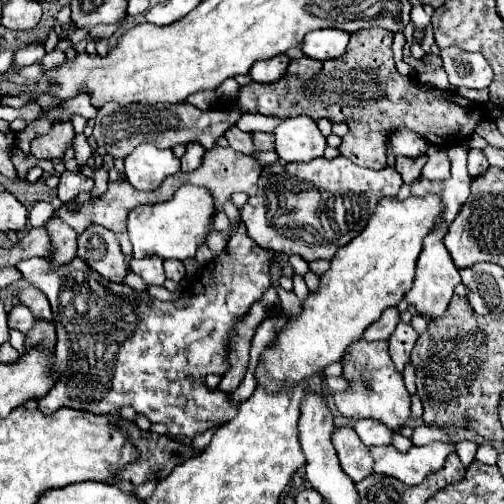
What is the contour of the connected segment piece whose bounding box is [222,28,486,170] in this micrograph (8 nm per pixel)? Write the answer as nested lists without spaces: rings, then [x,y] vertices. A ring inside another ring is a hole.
[[[366,30],[350,36],[350,44],[340,58],[334,60],[312,60],[298,56],[290,60],[286,74],[270,84],[250,82],[242,86],[238,96],[224,110],[242,110],[242,112],[260,112],[278,118],[292,118],[306,114],[312,120],[328,118],[330,122],[346,122],[347,134],[342,138],[340,156],[350,158],[358,166],[372,170],[386,168],[386,148],[390,134],[408,128],[420,134],[428,144],[438,148],[450,148],[456,144],[466,144],[474,134],[476,126],[486,120],[486,112],[476,104],[464,102],[460,96],[450,90],[438,90],[432,86],[420,84],[414,76],[402,76],[396,70],[392,56],[392,32]],[[266,94],[266,102],[260,98]]]

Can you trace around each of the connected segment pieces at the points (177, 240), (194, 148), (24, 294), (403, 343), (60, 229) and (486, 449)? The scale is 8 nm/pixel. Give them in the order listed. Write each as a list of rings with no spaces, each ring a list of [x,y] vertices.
[[[192,184],[178,188],[174,198],[168,202],[134,208],[134,212],[128,214],[128,238],[134,248],[134,258],[148,258],[156,254],[162,260],[186,260],[194,256],[196,248],[206,240],[210,232],[212,216],[214,202],[210,200],[210,194],[206,194],[204,188],[194,188]]]
[[[190,142],[186,146],[186,154],[182,156],[182,172],[192,172],[202,164],[202,156],[204,156],[204,148],[198,142]]]
[[[22,286],[18,290],[18,300],[32,310],[32,314],[34,314],[36,320],[48,320],[48,322],[52,322],[50,302],[46,300],[46,296],[42,292],[38,292],[38,288],[34,288],[34,286]]]
[[[400,322],[394,330],[394,334],[390,336],[388,344],[390,344],[390,358],[396,364],[398,370],[402,370],[408,360],[410,360],[410,352],[414,348],[414,342],[418,340],[418,334],[414,332],[414,328],[410,324]]]
[[[50,218],[46,224],[50,238],[54,240],[54,256],[52,256],[52,264],[64,264],[68,260],[72,260],[76,256],[76,236],[74,232],[70,232],[70,228],[66,228],[66,224],[58,224],[58,218]]]
[[[480,445],[477,449],[475,460],[487,465],[495,465],[498,452],[490,445]]]

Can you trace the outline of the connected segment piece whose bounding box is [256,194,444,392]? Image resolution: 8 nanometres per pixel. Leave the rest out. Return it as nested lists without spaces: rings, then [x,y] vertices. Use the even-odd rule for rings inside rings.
[[[436,194],[410,196],[406,200],[382,198],[364,232],[336,252],[330,262],[330,270],[320,278],[320,288],[310,292],[310,296],[304,300],[302,314],[290,318],[288,326],[278,332],[278,338],[262,352],[260,364],[256,366],[256,382],[264,386],[266,392],[274,392],[274,388],[282,388],[282,380],[286,380],[286,384],[296,384],[302,380],[302,376],[310,376],[310,372],[318,372],[318,368],[324,370],[328,364],[340,360],[346,348],[362,336],[372,320],[378,320],[386,308],[396,306],[412,288],[416,260],[422,252],[422,240],[440,224],[442,212],[442,198]]]

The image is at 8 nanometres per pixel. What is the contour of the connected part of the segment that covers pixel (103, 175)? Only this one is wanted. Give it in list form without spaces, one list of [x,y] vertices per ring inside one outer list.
[[[96,170],[94,182],[96,182],[96,186],[94,186],[94,190],[92,190],[92,196],[98,198],[100,192],[106,192],[106,188],[108,188],[108,172],[106,172],[106,170]]]

